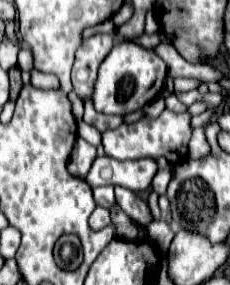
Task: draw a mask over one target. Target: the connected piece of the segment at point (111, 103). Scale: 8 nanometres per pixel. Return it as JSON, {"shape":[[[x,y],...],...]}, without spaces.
{"shape":[[[135,42],[115,44],[99,68],[99,78],[95,82],[95,94],[93,94],[95,110],[103,114],[135,112],[145,104],[149,104],[151,100],[159,98],[159,94],[163,92],[165,76],[167,76],[165,64],[155,54],[155,50],[147,50]]]}

